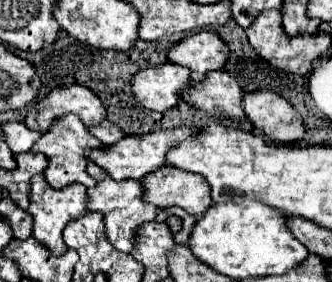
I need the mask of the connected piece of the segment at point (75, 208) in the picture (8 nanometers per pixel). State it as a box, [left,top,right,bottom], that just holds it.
[28,175,86,255]

